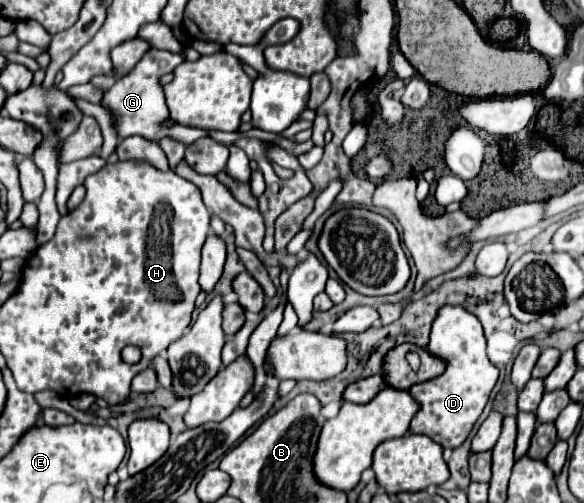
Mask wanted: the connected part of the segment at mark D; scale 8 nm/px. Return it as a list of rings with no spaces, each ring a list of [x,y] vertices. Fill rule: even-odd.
[[[443,306],[433,322],[431,340],[427,350],[445,362],[445,372],[427,382],[409,388],[411,396],[421,404],[421,410],[411,420],[413,434],[425,434],[443,448],[459,448],[477,418],[481,416],[493,386],[497,384],[499,370],[489,362],[485,354],[485,336],[481,322],[469,314],[463,306]]]

